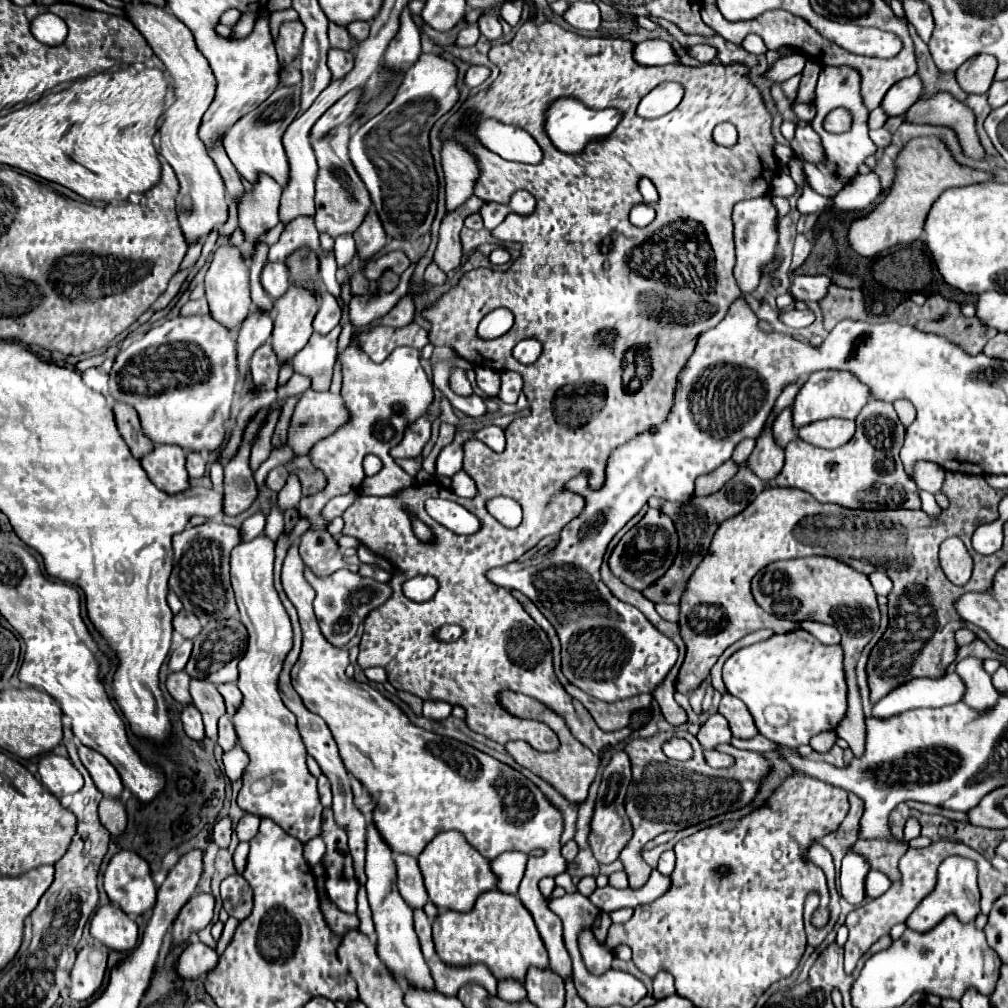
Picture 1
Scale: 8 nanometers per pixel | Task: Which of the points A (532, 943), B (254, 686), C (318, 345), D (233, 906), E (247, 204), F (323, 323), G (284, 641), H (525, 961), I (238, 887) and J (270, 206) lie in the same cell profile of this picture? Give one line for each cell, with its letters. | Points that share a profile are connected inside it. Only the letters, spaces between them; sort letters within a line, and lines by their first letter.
A H
B G
C
D I
E J
F

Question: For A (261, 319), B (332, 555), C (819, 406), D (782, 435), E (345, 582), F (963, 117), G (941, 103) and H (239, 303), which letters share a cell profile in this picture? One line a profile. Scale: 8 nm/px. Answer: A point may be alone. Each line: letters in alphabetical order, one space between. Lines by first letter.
A
B
C
D
E
F G
H

